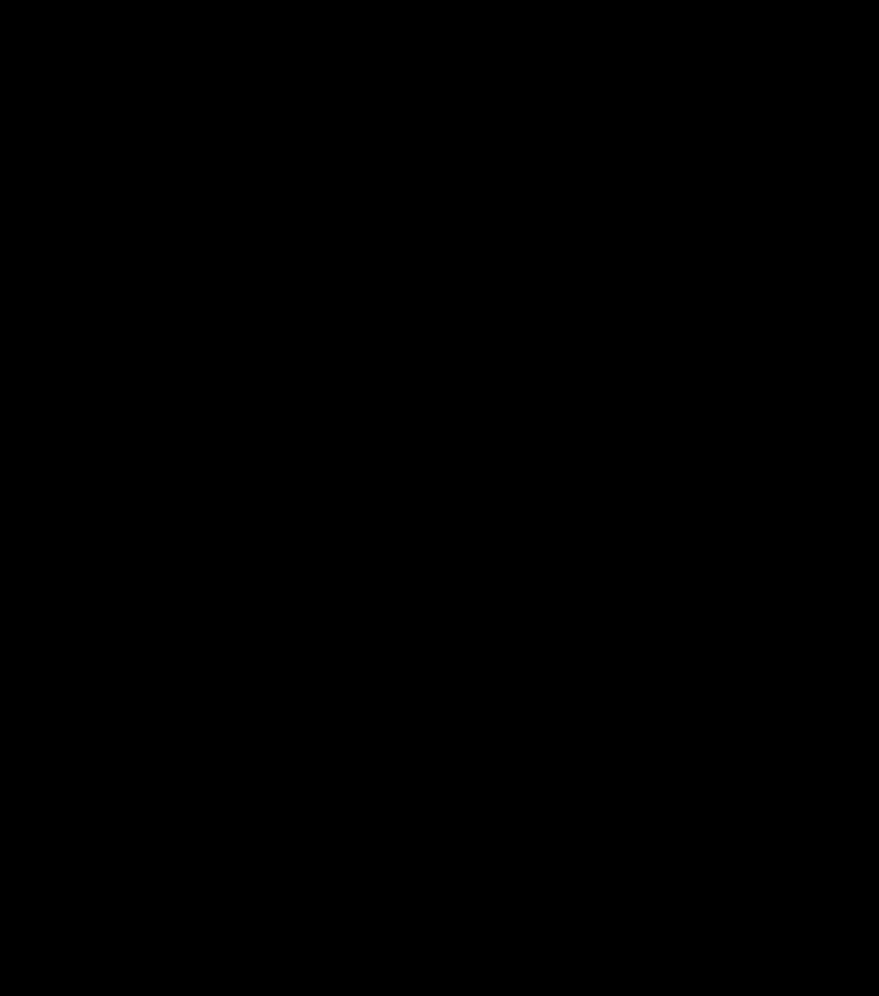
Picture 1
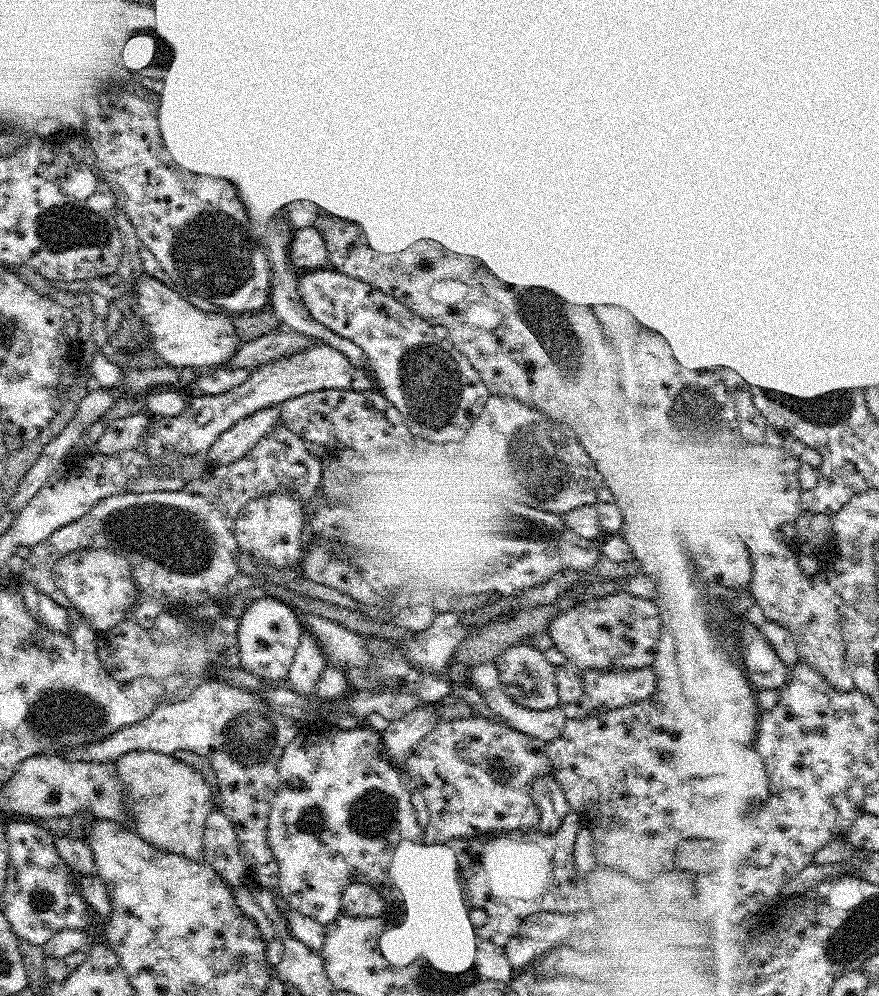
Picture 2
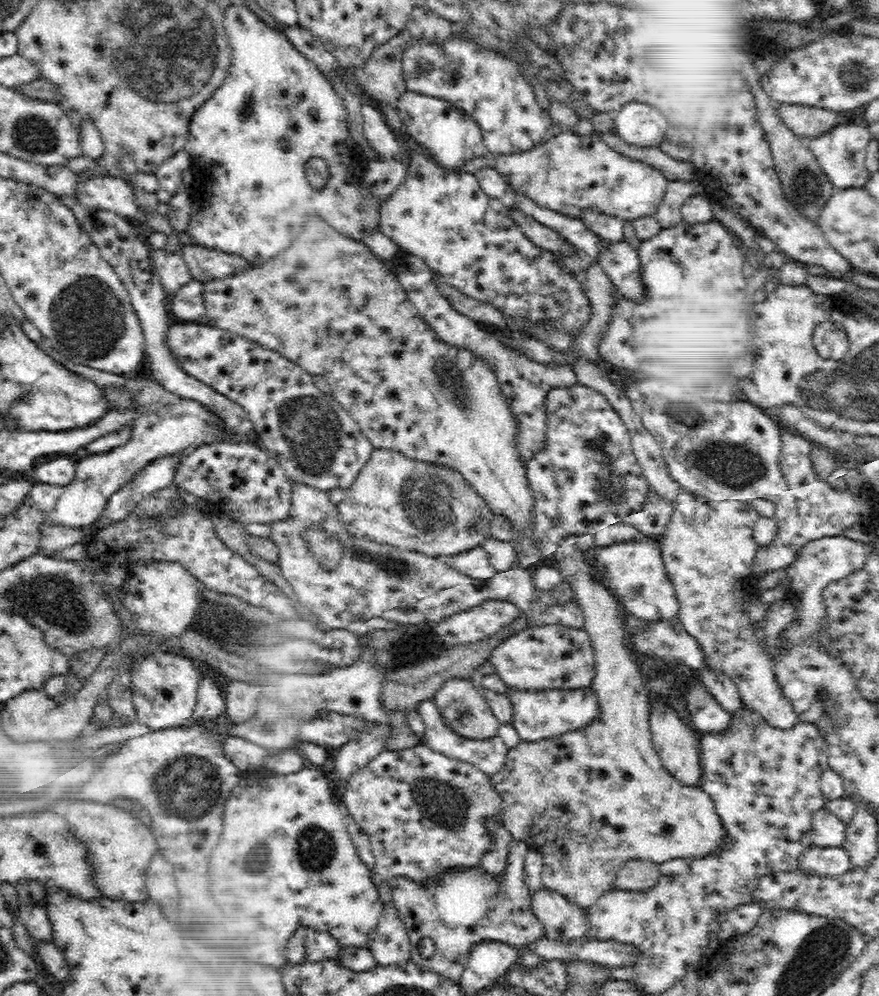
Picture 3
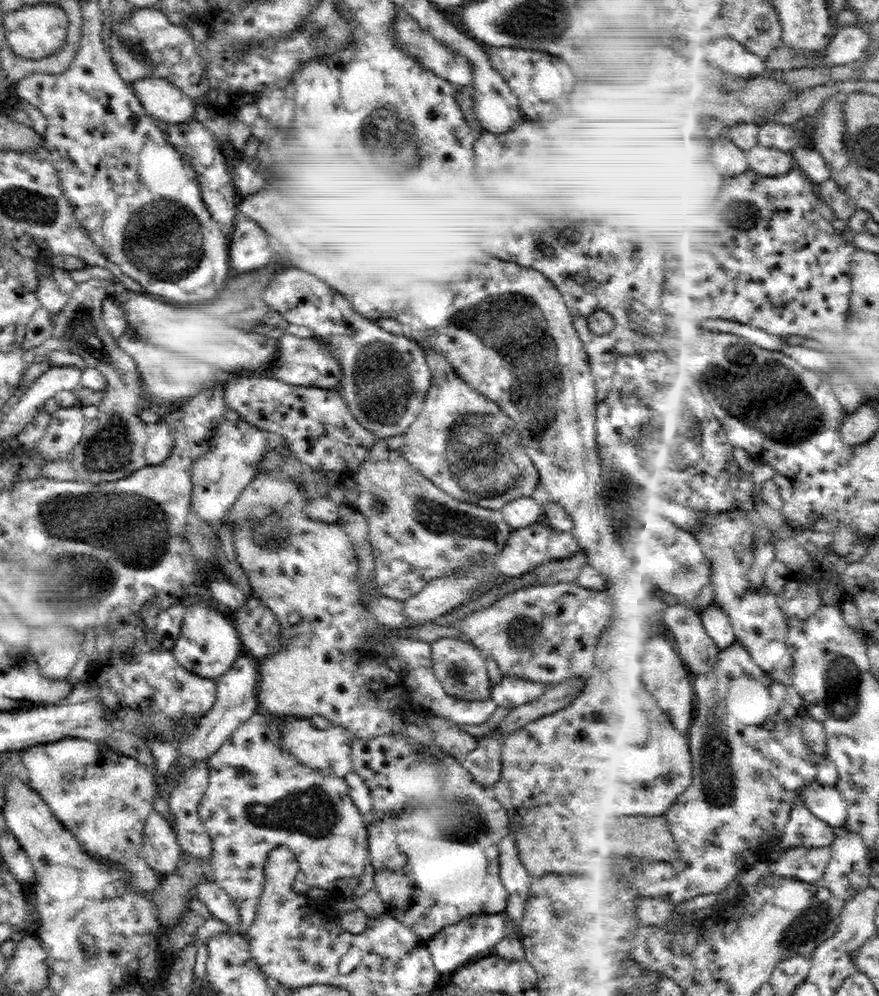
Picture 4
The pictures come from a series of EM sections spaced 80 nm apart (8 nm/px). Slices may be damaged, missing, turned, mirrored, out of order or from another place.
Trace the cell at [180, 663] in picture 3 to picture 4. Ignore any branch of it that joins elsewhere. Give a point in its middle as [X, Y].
[208, 646]

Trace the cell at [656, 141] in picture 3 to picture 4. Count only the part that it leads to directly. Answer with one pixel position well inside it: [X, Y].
[735, 61]

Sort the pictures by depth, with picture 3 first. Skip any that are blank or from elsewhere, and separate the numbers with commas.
3, 2, 4

